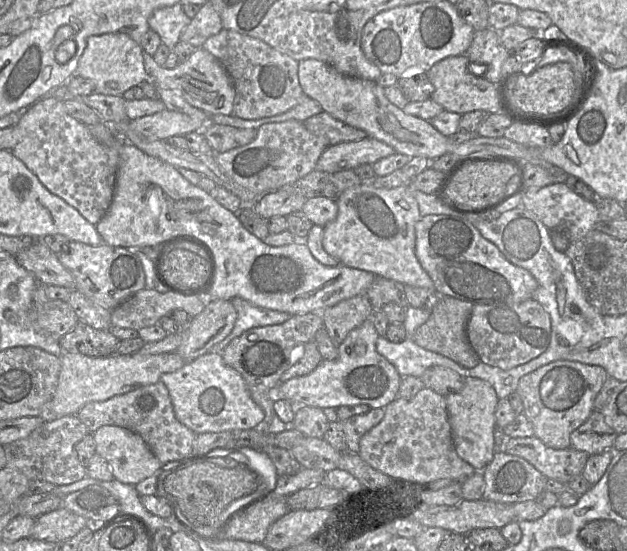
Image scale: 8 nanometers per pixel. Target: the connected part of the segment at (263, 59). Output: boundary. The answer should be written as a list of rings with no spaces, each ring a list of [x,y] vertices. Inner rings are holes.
[[[223,28],[209,37],[202,49],[214,55],[231,77],[235,89],[232,115],[236,117],[256,120],[279,115],[296,106],[303,95],[298,80],[298,61],[261,39]]]

